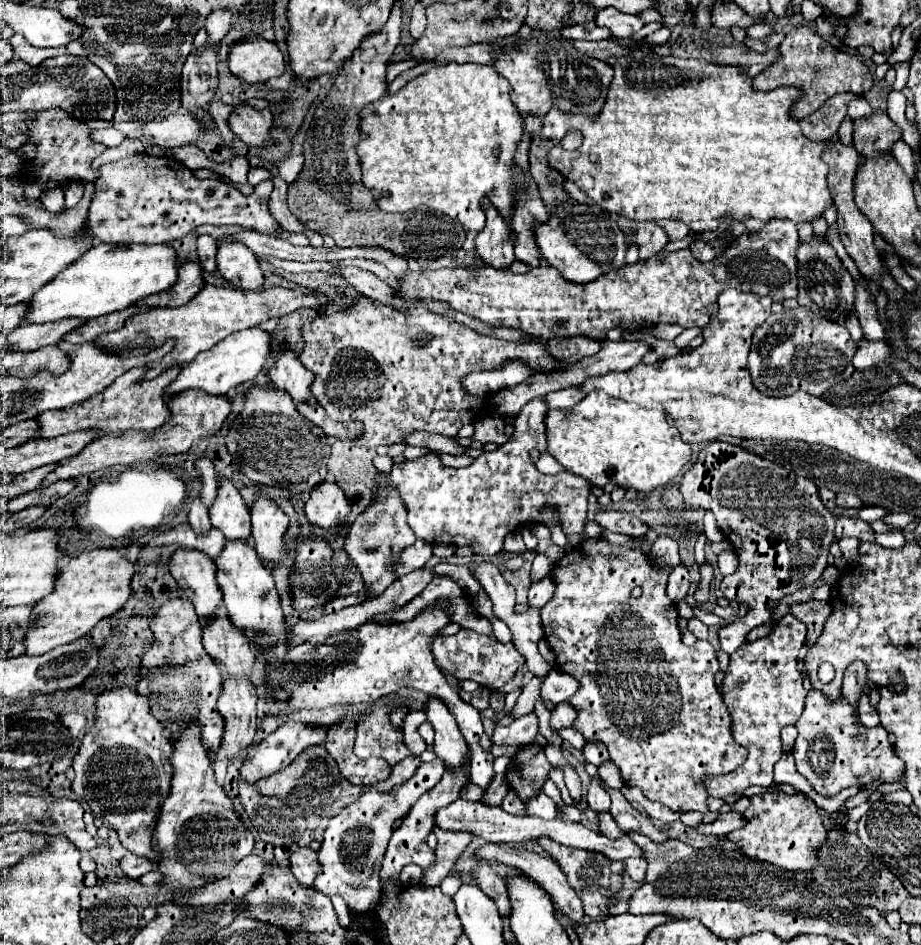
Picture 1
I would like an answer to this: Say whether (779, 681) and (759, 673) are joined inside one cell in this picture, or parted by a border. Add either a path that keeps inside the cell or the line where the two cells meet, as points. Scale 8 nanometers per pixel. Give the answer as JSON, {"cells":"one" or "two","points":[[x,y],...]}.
{"cells":"one","points":[[769,678]]}

